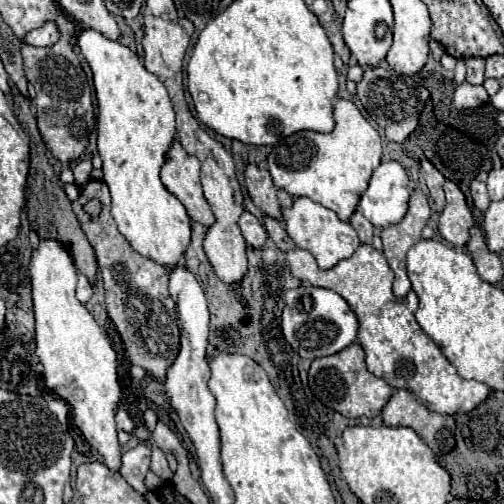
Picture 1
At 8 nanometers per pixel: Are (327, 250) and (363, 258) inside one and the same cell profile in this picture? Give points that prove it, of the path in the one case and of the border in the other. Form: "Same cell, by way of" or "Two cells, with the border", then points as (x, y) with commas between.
Two cells, with the border (297, 248), (310, 251), (314, 259), (316, 259), (318, 267), (328, 270), (338, 265), (340, 261), (349, 259), (361, 244)

